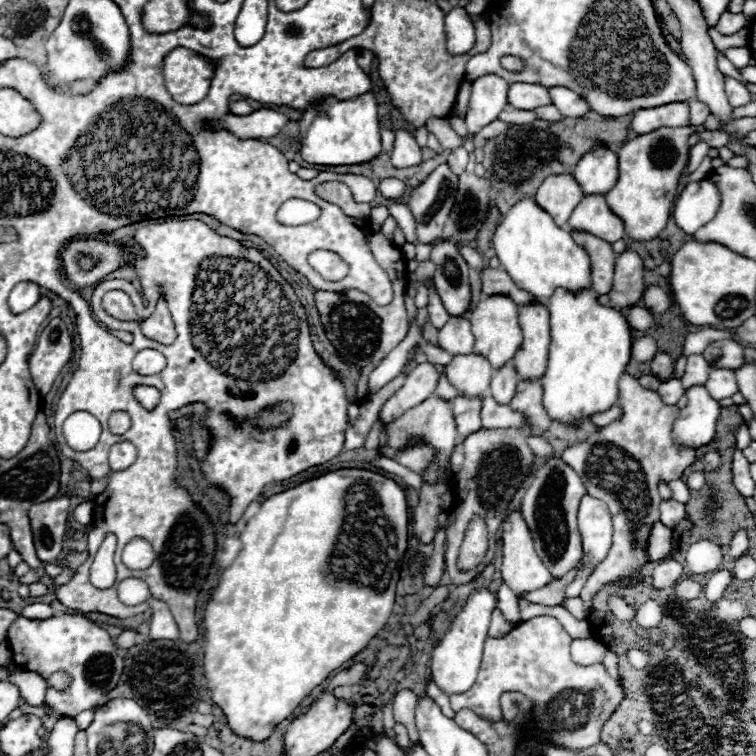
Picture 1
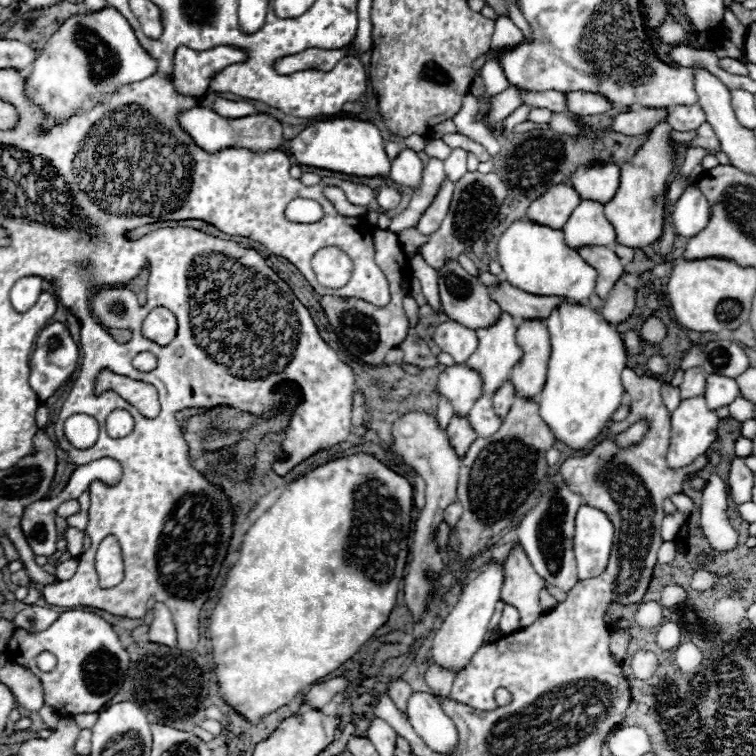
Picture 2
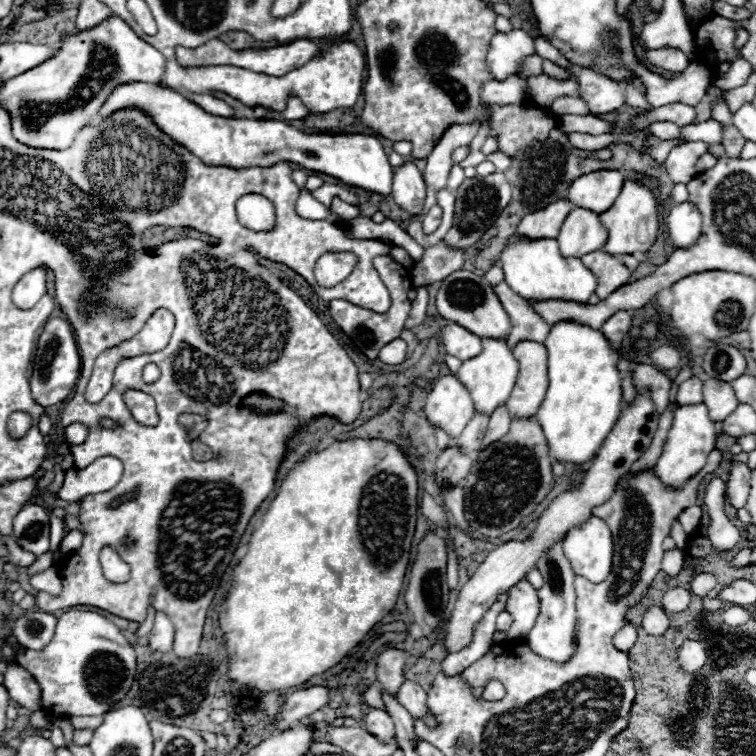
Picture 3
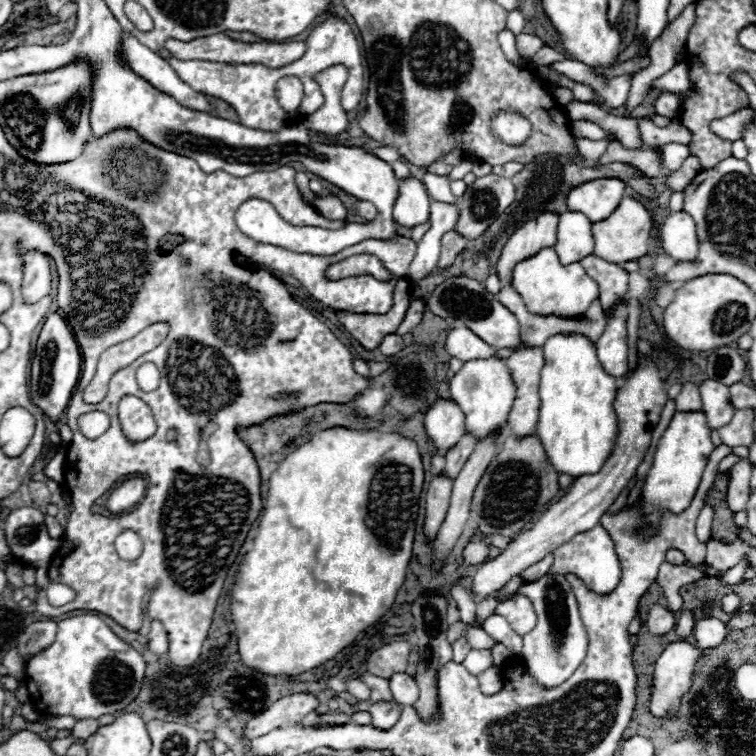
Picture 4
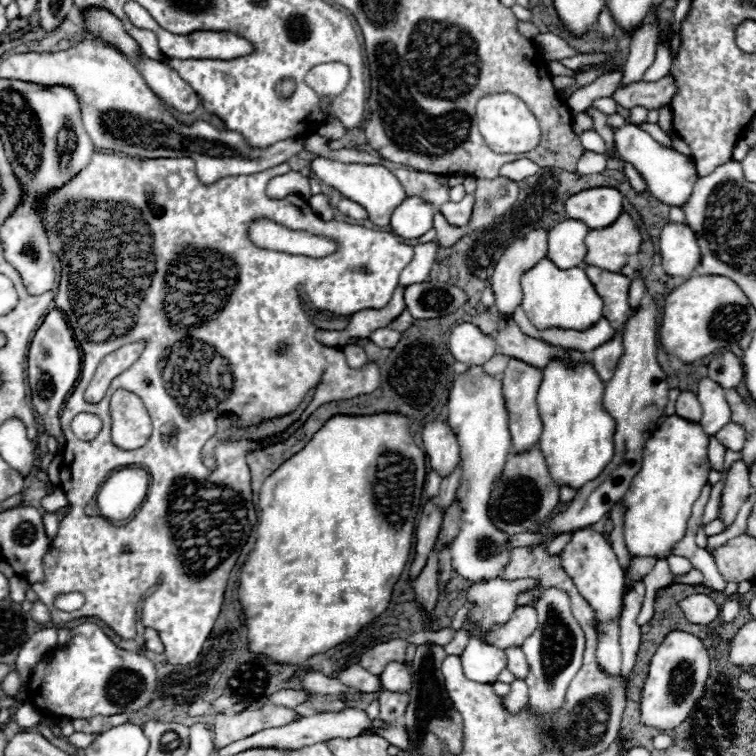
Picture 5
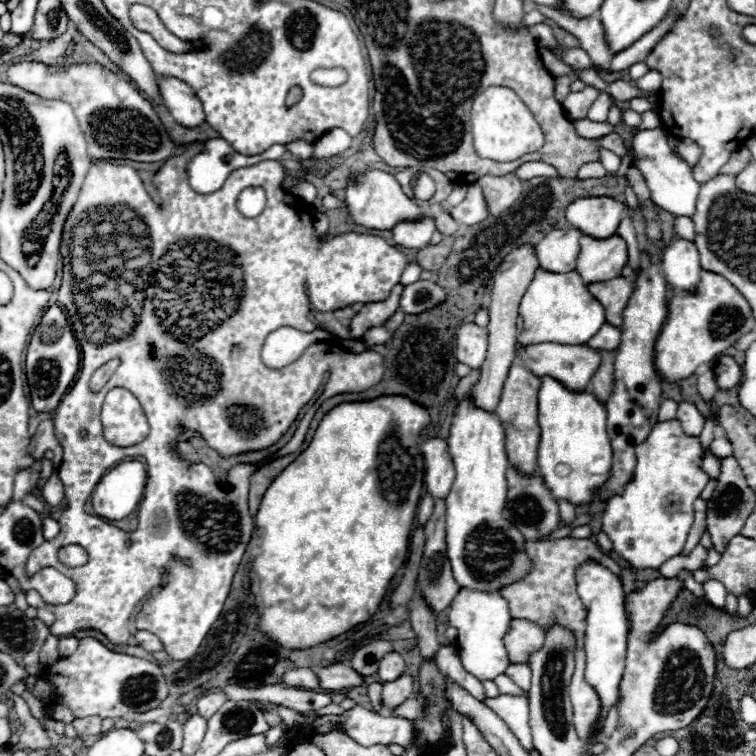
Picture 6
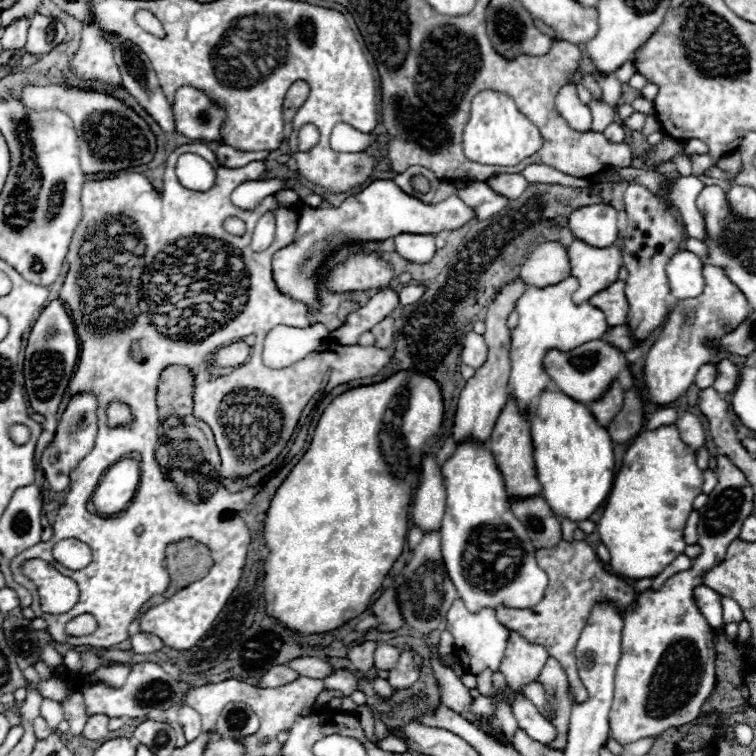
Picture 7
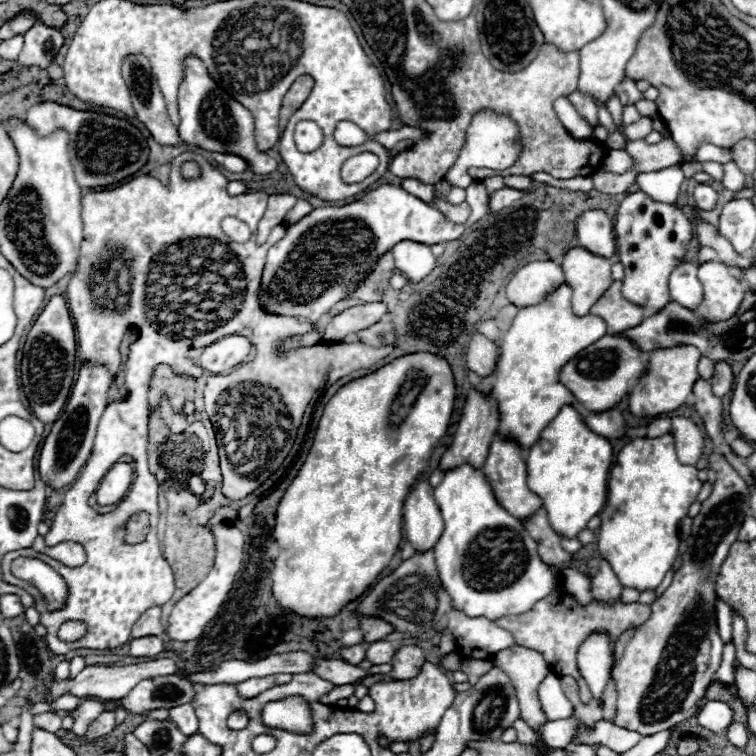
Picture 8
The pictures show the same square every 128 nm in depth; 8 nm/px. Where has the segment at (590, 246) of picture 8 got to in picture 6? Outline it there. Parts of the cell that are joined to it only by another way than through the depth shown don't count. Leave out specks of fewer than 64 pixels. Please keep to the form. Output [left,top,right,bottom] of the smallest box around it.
[566,198,624,238]

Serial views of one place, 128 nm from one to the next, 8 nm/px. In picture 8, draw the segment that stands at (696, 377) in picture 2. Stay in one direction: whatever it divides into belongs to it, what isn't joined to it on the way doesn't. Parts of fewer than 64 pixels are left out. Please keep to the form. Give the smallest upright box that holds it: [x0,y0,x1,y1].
[670,416,704,464]

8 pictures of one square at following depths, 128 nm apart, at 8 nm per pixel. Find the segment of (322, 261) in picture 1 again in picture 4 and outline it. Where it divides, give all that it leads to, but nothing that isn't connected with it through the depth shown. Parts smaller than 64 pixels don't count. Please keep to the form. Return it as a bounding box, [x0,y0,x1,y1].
[326,254,412,350]

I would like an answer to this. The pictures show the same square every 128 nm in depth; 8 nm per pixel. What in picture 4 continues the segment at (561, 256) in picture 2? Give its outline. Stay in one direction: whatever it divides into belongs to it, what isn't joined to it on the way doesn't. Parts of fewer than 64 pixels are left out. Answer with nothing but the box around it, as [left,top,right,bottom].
[512,248,598,318]

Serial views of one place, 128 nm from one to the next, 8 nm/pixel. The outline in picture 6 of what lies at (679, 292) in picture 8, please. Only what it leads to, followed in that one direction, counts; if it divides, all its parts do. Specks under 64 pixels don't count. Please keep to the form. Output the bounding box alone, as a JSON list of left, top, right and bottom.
[662,236,702,290]

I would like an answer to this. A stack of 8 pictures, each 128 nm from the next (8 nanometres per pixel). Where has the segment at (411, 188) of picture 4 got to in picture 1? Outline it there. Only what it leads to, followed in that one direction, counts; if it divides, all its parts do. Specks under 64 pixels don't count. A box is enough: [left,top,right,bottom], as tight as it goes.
[390,130,422,168]

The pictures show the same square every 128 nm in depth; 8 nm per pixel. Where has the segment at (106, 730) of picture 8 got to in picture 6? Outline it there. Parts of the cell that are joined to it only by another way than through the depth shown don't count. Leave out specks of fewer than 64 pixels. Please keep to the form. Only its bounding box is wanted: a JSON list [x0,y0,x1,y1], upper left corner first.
[74,716,102,736]

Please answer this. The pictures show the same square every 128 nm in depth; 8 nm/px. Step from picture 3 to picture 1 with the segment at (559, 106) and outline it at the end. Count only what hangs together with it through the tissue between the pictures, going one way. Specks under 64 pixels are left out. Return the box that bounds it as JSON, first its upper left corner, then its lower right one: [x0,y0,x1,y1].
[508,84,552,110]

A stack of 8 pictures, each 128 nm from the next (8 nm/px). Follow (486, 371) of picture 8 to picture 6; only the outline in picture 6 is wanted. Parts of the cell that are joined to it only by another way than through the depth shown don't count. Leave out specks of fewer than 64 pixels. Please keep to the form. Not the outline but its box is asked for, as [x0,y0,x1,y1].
[454,322,488,368]

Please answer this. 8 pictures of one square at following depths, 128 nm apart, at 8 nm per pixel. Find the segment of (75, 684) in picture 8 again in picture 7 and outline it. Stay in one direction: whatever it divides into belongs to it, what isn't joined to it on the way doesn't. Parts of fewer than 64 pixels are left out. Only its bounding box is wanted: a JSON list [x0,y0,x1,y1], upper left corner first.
[96,664,130,688]

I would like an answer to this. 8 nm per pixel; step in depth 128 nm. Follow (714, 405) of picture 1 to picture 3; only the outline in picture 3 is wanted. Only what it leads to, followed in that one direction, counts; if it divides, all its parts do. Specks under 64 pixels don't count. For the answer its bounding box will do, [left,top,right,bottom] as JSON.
[654,404,716,488]

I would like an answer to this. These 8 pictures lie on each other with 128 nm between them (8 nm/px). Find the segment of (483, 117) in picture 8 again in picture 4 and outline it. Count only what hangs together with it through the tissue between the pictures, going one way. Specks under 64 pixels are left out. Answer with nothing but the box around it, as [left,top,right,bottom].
[490,110,532,146]

